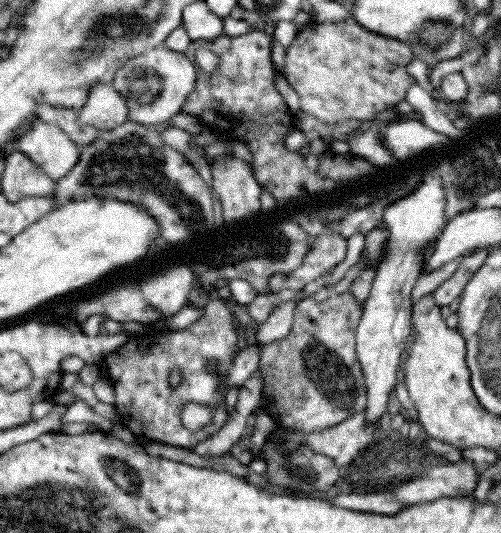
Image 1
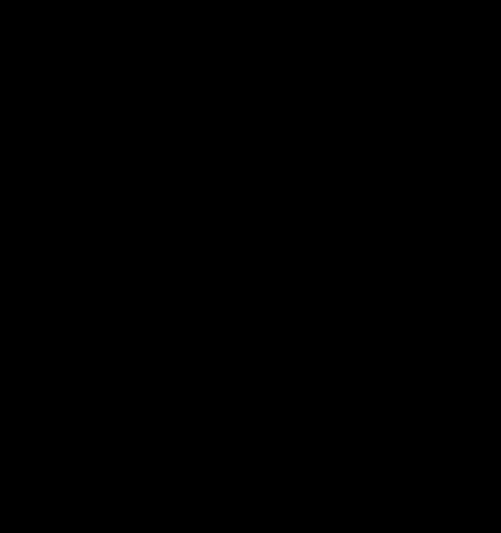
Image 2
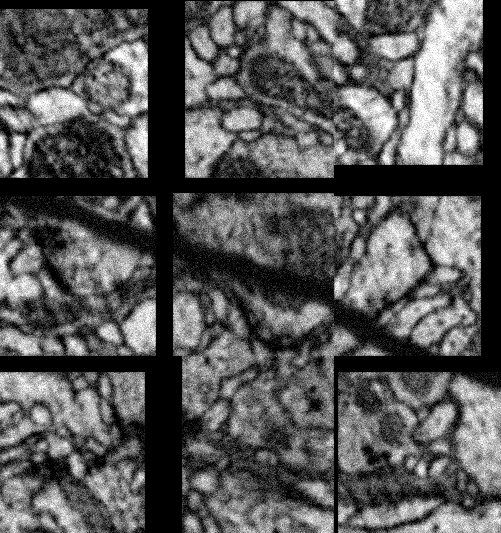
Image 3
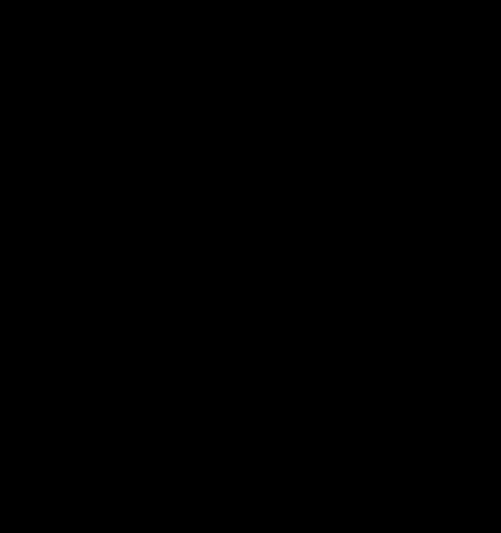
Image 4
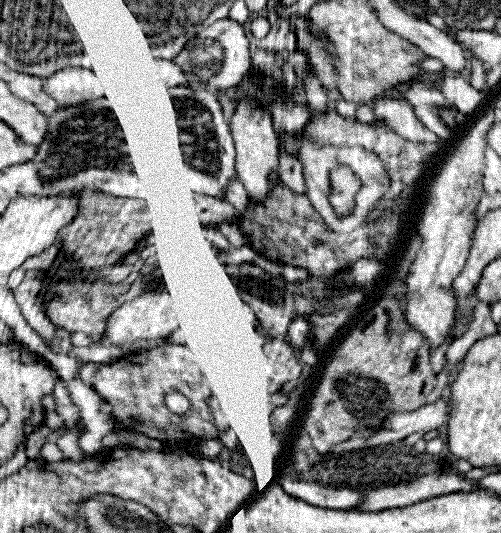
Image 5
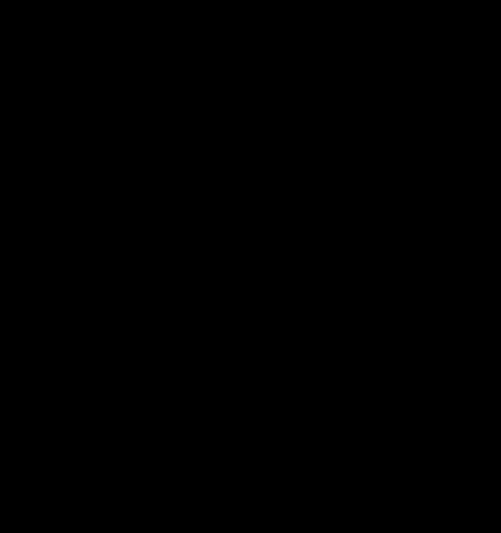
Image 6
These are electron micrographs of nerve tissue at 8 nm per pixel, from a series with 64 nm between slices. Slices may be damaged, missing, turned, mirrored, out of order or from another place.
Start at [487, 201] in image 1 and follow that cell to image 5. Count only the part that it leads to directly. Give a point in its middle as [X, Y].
[491, 199]

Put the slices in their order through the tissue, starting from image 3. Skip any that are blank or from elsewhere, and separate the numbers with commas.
3, 5, 1

